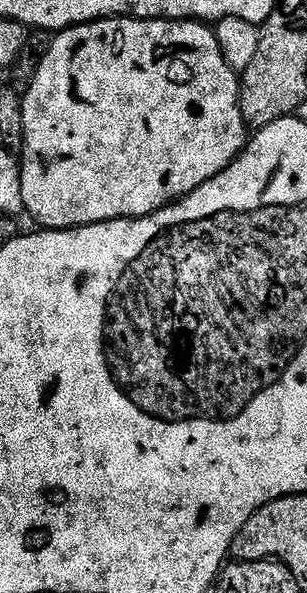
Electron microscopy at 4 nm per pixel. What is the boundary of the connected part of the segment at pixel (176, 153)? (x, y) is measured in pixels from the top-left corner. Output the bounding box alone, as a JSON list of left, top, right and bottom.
[20,17,248,231]

